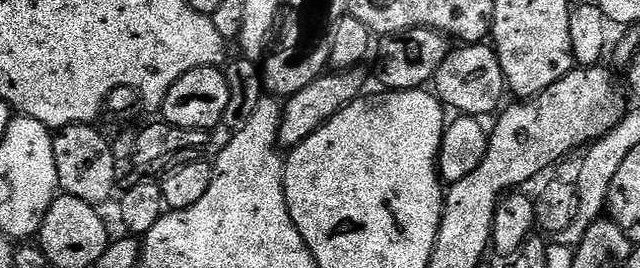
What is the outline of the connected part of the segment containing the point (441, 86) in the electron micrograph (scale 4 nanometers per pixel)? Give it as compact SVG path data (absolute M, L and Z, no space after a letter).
M468 43L456 48L449 52L442 67L438 67L434 78L436 96L449 110L456 109L452 111L460 115L484 119L487 113L495 114L501 108L500 100L506 94L504 72L495 48L488 43Z

